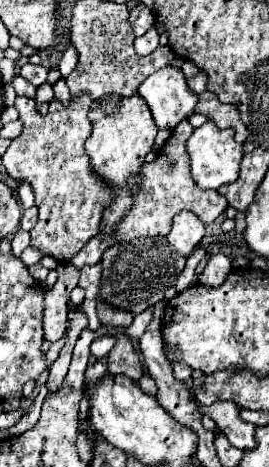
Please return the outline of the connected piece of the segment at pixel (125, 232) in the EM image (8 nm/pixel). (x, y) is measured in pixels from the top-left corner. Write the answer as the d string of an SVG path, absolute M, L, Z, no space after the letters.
M182 120L174 130L170 140L158 150L158 156L154 162L144 164L142 166L142 184L140 190L134 196L134 206L132 210L120 220L120 224L116 226L116 230L110 236L94 236L72 260L70 264L76 266L78 270L82 270L84 266L94 266L100 262L102 252L116 244L116 242L130 242L134 238L140 236L166 236L170 232L170 222L174 218L174 214L178 214L180 210L190 210L194 212L204 224L214 222L222 210L228 206L226 198L218 192L218 190L202 190L192 174L190 174L190 166L188 166L188 154L186 154L186 140L192 134L192 124L188 120Z

